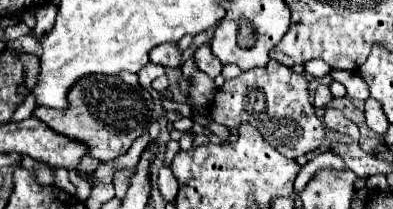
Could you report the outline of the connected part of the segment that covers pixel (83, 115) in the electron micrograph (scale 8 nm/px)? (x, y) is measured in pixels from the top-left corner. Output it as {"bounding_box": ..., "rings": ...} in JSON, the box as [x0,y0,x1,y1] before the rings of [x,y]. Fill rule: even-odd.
{"bounding_box":[32,74,152,162],"rings":[[[88,74],[68,90],[66,100],[68,108],[64,110],[38,106],[32,116],[42,120],[54,132],[82,142],[88,148],[88,154],[102,162],[126,154],[152,116],[152,94],[142,86],[128,86],[120,80],[120,76]]]}

